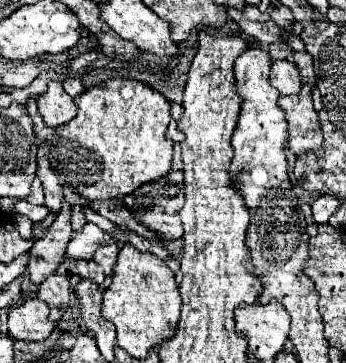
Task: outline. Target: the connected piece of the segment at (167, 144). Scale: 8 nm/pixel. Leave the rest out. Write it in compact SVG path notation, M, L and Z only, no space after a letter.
M111 78L101 86L91 86L83 94L75 98L75 104L79 108L77 116L59 126L51 128L47 126L41 116L37 114L35 104L27 104L29 114L35 122L35 136L41 144L49 146L47 158L51 160L53 172L61 178L63 186L71 186L73 190L79 190L83 198L89 202L95 200L109 200L131 194L135 188L139 188L145 182L159 180L171 170L171 156L173 156L173 140L165 136L165 130L171 122L169 102L159 92L151 90L147 84L131 78Z

